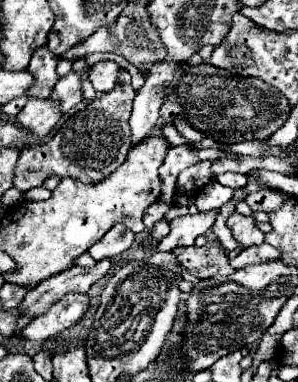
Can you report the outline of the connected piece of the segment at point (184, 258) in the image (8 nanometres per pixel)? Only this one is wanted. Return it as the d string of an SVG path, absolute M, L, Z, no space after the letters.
M209 241L205 247L177 247L173 253L181 261L181 265L195 277L207 279L215 275L231 275L235 269L229 265L229 257L225 249L215 241Z

